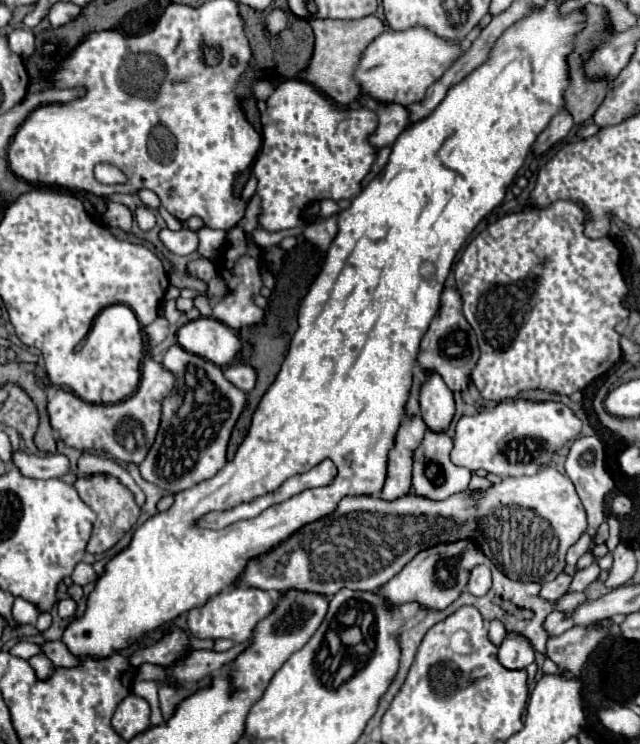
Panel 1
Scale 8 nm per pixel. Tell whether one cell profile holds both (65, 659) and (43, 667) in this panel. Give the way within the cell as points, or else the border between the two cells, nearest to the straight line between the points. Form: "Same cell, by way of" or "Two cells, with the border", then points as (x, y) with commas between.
Two cells, with the border (43, 653), (46, 654), (46, 656), (48, 656), (48, 658), (54, 663), (54, 666), (56, 668)

